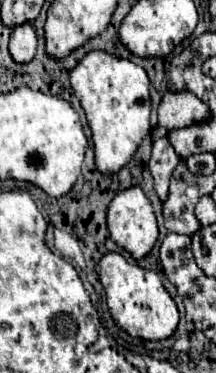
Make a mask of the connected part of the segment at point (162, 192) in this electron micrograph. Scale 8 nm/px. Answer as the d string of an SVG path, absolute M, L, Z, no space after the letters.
M166 137L156 139L154 147L152 147L152 157L150 157L148 167L150 167L150 173L154 177L154 189L156 189L156 193L162 201L168 195L168 183L170 183L172 171L176 169L178 163L180 163L180 157L172 149L170 141Z

